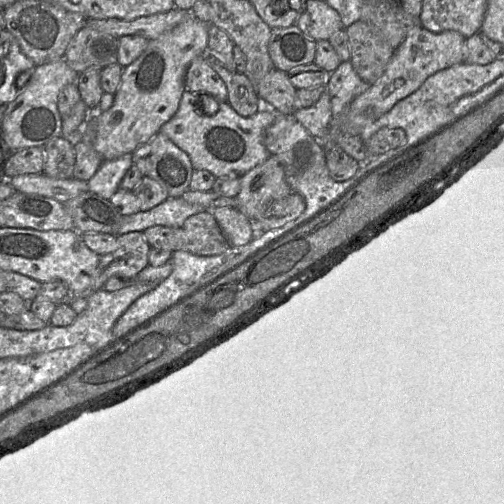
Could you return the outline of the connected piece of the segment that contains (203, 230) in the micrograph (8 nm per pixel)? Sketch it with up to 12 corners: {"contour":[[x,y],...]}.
{"contour":[[211,211],[178,228],[151,226],[152,248],[199,256],[231,246]]}

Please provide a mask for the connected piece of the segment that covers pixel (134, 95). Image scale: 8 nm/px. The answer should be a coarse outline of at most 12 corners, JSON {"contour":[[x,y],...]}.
{"contour":[[193,15],[124,67],[92,147],[132,154],[176,113],[208,49]]}

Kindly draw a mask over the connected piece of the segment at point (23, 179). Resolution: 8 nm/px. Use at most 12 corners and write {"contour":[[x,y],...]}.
{"contour":[[43,173],[5,180],[17,192],[60,203],[89,191],[85,181]]}

